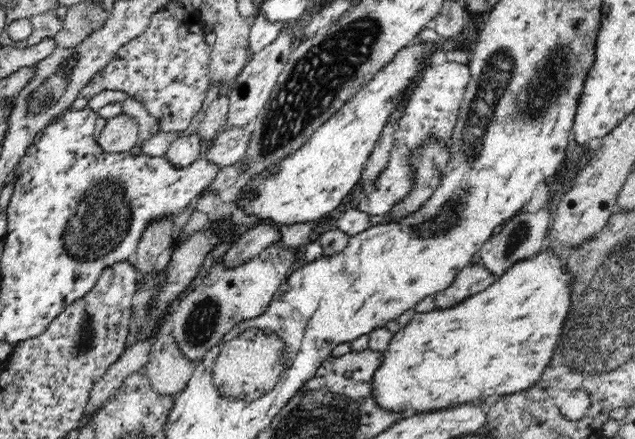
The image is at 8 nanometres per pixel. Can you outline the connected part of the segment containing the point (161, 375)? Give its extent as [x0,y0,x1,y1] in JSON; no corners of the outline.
[143,335,196,396]

